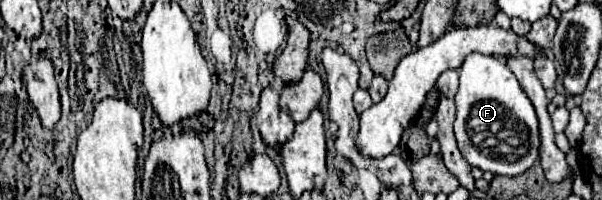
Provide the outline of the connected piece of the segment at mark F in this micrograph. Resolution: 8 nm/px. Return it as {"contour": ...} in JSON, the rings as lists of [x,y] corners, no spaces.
{"contour":[[[470,53],[460,67],[460,89],[456,93],[454,133],[464,159],[494,175],[520,175],[538,157],[538,119],[518,79],[498,57]]]}

